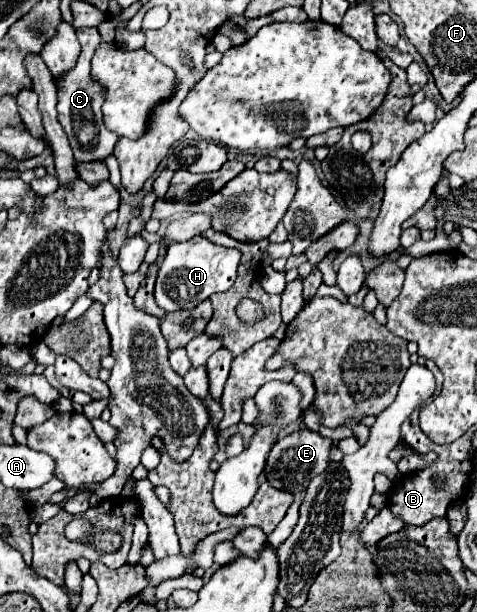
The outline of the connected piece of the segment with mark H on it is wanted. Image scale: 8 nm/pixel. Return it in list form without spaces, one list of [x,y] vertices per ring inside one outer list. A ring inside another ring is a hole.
[[[194,236],[186,242],[168,246],[166,258],[160,266],[154,298],[164,312],[192,310],[200,302],[208,300],[216,292],[226,292],[236,282],[236,268],[240,262],[240,252],[234,248],[224,248],[208,242],[202,236]]]

